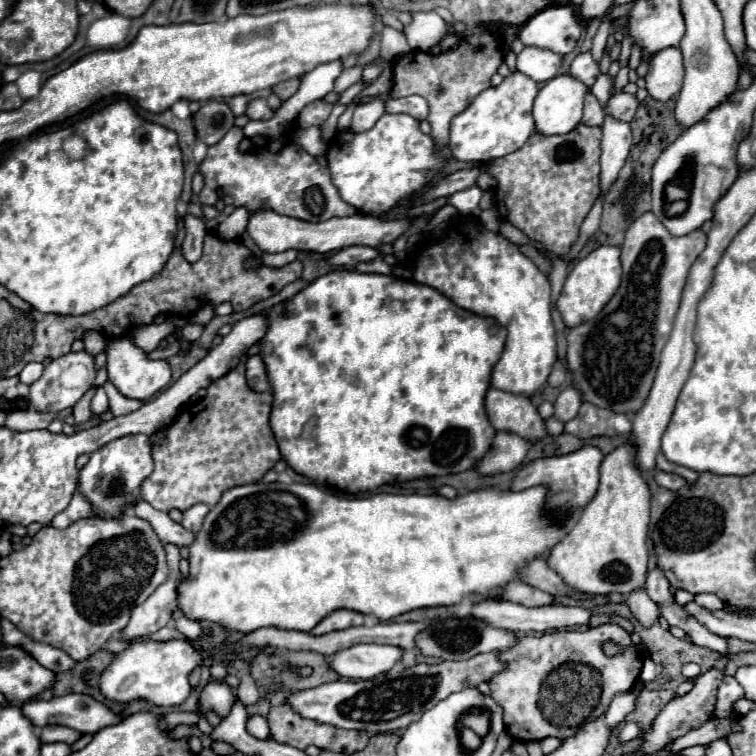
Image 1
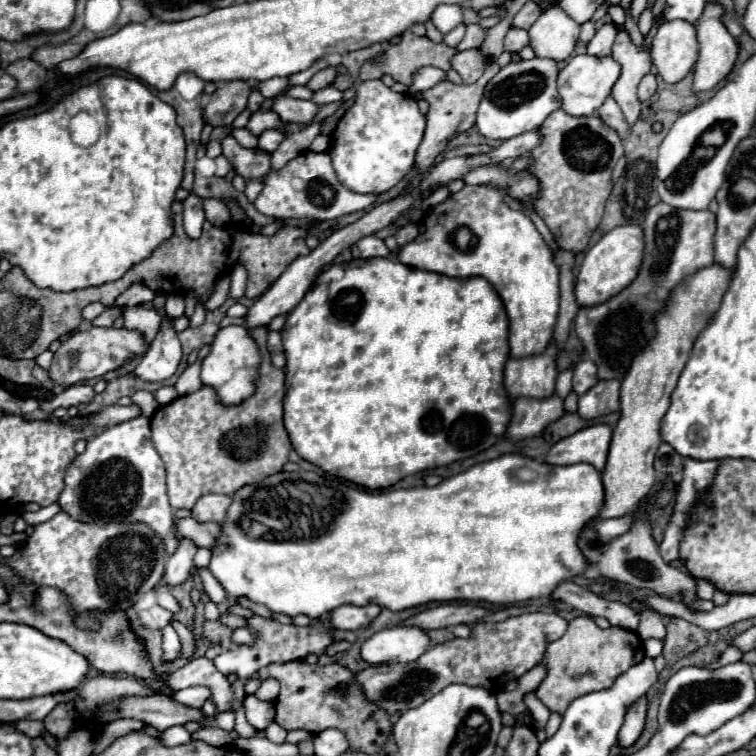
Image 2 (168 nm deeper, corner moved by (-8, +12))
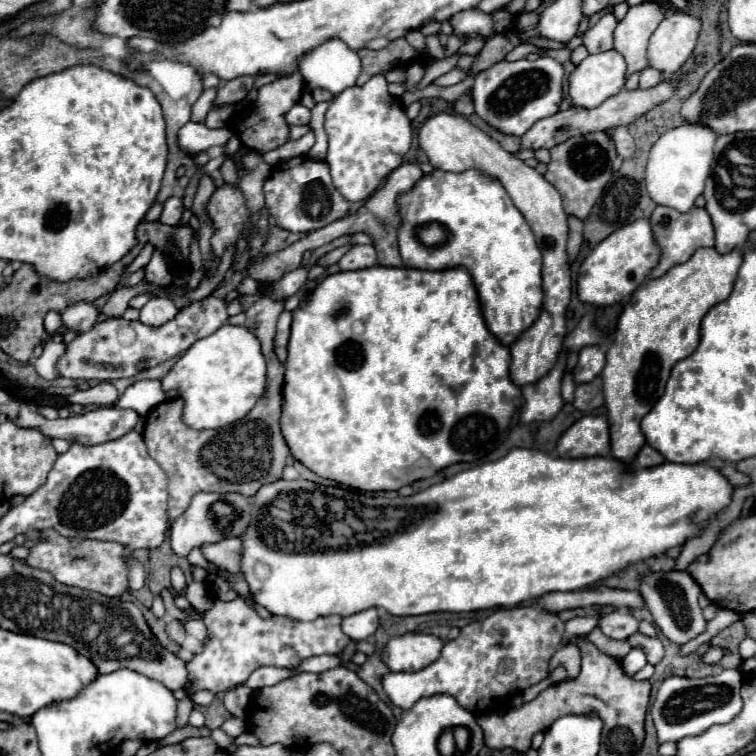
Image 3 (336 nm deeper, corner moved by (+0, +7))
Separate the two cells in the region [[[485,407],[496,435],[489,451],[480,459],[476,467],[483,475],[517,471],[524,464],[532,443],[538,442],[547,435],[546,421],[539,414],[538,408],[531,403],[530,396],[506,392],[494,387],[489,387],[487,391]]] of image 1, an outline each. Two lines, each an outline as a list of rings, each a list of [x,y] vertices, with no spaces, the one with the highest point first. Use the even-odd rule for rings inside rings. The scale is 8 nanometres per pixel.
[[[489,387],[485,407],[496,431],[514,432],[531,443],[547,435],[546,421],[531,403],[530,396]]]
[[[496,431],[489,451],[480,459],[476,467],[483,475],[517,471],[524,464],[530,446],[532,446],[530,440],[514,432]]]

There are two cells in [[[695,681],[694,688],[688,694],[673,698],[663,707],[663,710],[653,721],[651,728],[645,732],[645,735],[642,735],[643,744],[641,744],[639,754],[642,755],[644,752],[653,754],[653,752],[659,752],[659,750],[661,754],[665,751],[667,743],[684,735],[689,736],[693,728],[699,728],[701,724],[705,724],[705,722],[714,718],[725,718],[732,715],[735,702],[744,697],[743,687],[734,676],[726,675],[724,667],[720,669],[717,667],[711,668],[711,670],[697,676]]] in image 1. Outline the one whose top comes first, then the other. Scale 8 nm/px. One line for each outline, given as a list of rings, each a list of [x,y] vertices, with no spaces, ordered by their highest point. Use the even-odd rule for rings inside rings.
[[[717,667],[711,668],[711,670],[707,670],[704,674],[697,676],[695,686],[688,694],[677,696],[671,702],[668,702],[653,721],[651,728],[645,732],[645,735],[642,735],[643,744],[641,744],[639,754],[642,755],[644,752],[653,754],[653,752],[659,752],[659,750],[661,754],[661,752],[665,751],[665,746],[670,741],[675,741],[676,738],[684,735],[689,736],[693,728],[699,728],[701,724],[712,720],[716,693],[725,675],[724,667],[720,669]]]
[[[725,675],[716,693],[712,719],[733,714],[735,702],[744,697],[744,690],[734,676]]]

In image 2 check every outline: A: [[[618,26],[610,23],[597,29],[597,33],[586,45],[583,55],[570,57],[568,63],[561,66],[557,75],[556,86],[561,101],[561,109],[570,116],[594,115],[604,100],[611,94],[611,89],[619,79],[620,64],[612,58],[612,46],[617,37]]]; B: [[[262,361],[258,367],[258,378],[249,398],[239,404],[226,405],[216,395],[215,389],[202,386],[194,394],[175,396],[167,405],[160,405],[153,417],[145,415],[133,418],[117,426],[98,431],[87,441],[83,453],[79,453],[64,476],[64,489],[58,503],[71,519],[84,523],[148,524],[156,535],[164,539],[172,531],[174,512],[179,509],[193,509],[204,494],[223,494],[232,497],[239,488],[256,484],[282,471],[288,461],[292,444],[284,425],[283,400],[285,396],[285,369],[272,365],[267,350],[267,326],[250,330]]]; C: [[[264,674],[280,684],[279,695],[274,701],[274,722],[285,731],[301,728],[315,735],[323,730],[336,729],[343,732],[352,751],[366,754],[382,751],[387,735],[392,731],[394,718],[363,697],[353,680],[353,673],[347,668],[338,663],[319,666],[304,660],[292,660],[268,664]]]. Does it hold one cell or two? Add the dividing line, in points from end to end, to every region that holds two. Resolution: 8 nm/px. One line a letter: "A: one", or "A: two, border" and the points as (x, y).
A: two, border (585, 53), (598, 57), (611, 57)
B: two, border (150, 417), (149, 426), (152, 442), (163, 462), (167, 499), (174, 511)
C: one

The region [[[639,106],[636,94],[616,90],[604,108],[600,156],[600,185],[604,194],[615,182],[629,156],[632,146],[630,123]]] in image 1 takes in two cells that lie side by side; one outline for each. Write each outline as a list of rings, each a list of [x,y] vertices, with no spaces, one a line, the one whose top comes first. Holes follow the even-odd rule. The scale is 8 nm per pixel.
[[[616,90],[616,93],[609,99],[607,107],[604,108],[604,113],[623,122],[631,123],[639,106],[636,94]]]
[[[605,114],[601,131],[600,185],[602,193],[605,194],[615,182],[629,156],[632,146],[632,130],[630,123]]]

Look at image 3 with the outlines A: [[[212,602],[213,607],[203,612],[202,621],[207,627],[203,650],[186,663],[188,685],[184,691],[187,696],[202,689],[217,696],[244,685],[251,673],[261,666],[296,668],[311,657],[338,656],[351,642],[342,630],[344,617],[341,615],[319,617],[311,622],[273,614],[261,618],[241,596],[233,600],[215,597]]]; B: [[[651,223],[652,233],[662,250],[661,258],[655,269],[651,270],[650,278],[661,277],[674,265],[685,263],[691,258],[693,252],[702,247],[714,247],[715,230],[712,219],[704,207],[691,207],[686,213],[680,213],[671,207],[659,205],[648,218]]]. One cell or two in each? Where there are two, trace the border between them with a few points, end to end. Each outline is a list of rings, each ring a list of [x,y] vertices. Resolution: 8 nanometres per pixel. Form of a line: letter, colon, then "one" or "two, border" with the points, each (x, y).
A: one
B: one

